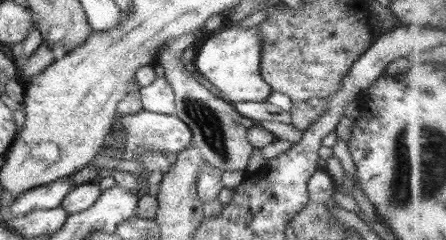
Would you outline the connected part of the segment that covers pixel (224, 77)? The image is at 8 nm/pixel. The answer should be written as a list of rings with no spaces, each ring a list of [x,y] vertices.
[[[231,26],[209,33],[204,45],[198,49],[193,65],[210,83],[222,93],[227,102],[266,102],[272,88],[263,80],[260,71],[260,52],[262,52],[261,33],[257,27],[240,28]]]

